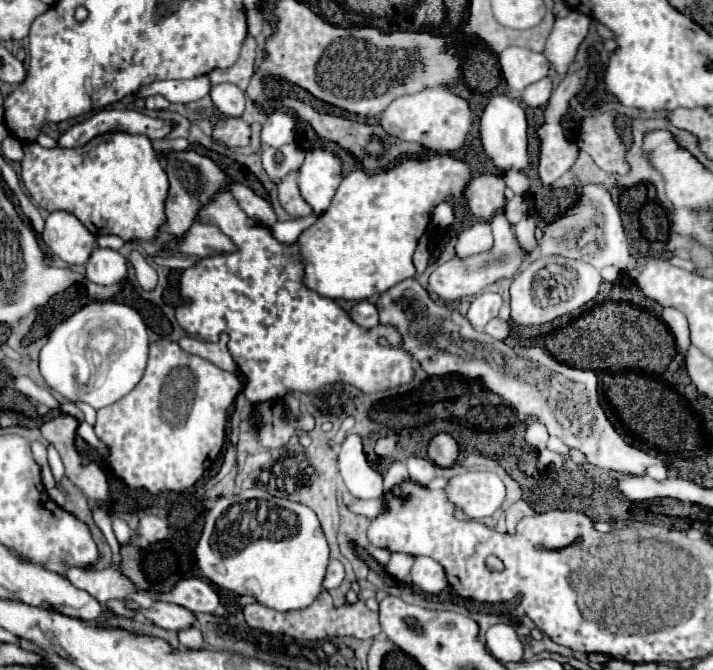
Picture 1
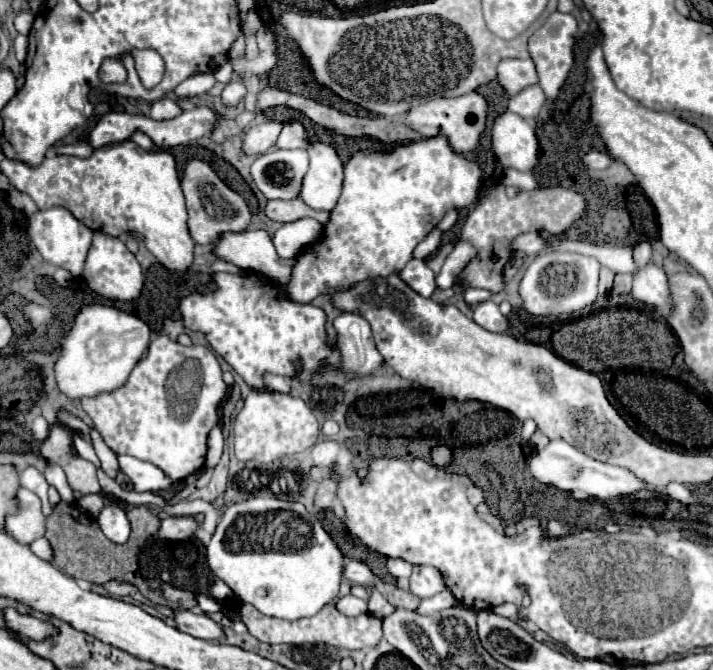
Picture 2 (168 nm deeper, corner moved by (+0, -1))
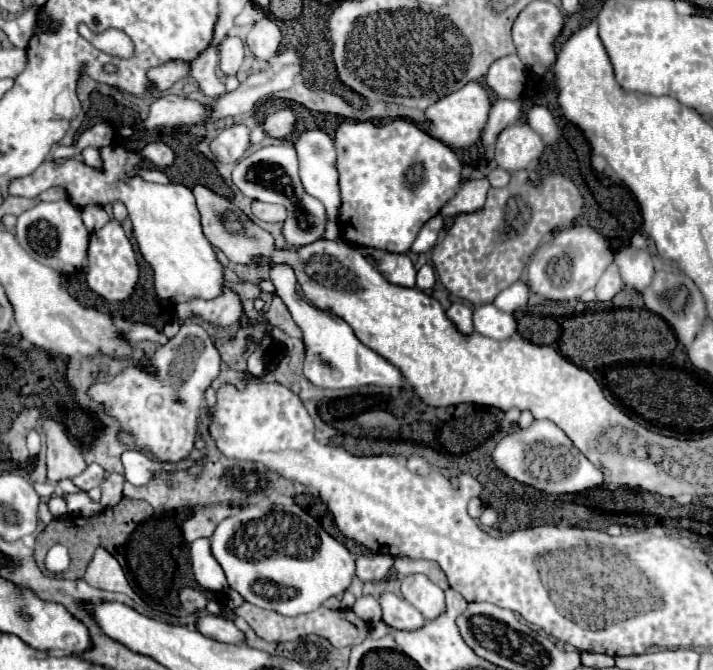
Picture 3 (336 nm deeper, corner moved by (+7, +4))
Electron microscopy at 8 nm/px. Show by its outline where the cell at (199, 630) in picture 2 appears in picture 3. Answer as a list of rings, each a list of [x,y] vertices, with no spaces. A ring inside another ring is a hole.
[[[200,615],[196,621],[196,629],[210,639],[222,641],[222,643],[242,643],[244,635],[240,635],[240,631],[234,627],[232,621],[218,617],[218,615]]]

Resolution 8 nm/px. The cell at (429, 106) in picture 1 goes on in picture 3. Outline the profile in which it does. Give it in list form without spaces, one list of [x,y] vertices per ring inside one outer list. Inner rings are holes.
[[[470,81],[460,91],[450,93],[450,95],[438,99],[436,103],[432,103],[424,111],[424,115],[430,121],[432,137],[440,139],[442,143],[446,143],[452,149],[468,149],[480,139],[480,133],[488,121],[488,111],[490,111],[490,99],[488,99],[484,87],[476,81]]]

